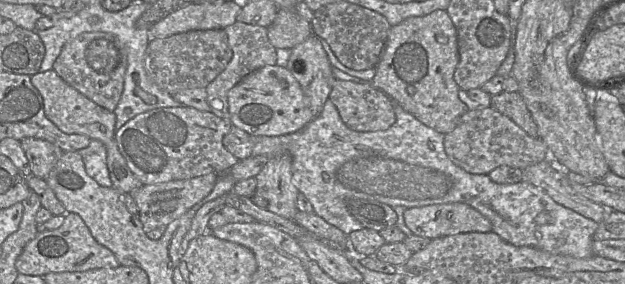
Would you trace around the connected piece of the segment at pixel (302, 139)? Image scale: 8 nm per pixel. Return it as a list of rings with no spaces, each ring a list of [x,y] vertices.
[[[328,99],[321,112],[315,116],[315,118],[302,130],[295,133],[279,135],[279,136],[254,136],[254,147],[252,150],[253,156],[262,155],[265,157],[273,157],[282,154],[289,154],[292,160],[292,182],[299,192],[303,193],[308,200],[311,202],[313,211],[316,215],[322,217],[327,223],[337,227],[347,236],[353,231],[358,231],[363,228],[362,223],[358,222],[347,210],[346,202],[348,199],[353,197],[359,198],[373,198],[381,203],[390,205],[392,208],[396,206],[403,206],[405,208],[409,207],[422,207],[428,205],[439,205],[447,203],[464,203],[470,207],[479,211],[483,216],[485,216],[492,224],[492,232],[496,233],[500,238],[505,242],[510,243],[518,247],[535,247],[543,251],[552,254],[560,254],[566,256],[572,256],[578,259],[590,258],[593,255],[592,245],[593,245],[593,236],[597,230],[597,223],[591,219],[584,218],[582,215],[577,212],[566,208],[563,205],[558,204],[553,199],[551,199],[544,190],[534,186],[533,184],[527,181],[520,181],[514,184],[498,184],[493,182],[488,175],[485,174],[471,174],[456,166],[448,158],[445,149],[444,149],[444,136],[442,133],[435,131],[434,129],[424,125],[418,119],[416,119],[412,114],[405,111],[400,105],[393,102],[393,108],[396,115],[395,123],[390,126],[387,130],[381,131],[370,131],[370,132],[358,132],[348,128],[342,121],[338,110],[334,103]]]

